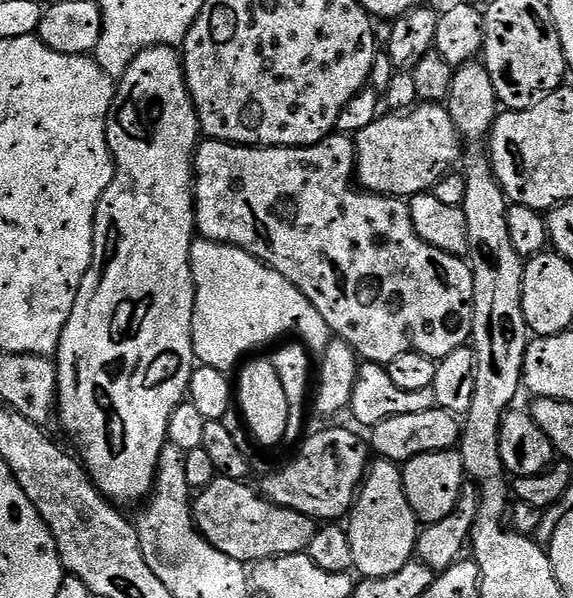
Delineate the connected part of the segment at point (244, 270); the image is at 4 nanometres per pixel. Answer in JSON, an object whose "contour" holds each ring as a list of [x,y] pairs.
{"contour":[[[193,242],[192,278],[196,282],[192,347],[196,361],[201,366],[231,371],[232,365],[235,367],[245,356],[256,352],[251,350],[256,350],[291,330],[312,352],[323,352],[329,342],[333,341],[334,335],[328,329],[326,320],[322,320],[318,308],[306,300],[304,293],[290,284],[286,276],[271,270],[266,263],[259,262],[245,250],[221,242]]]}

